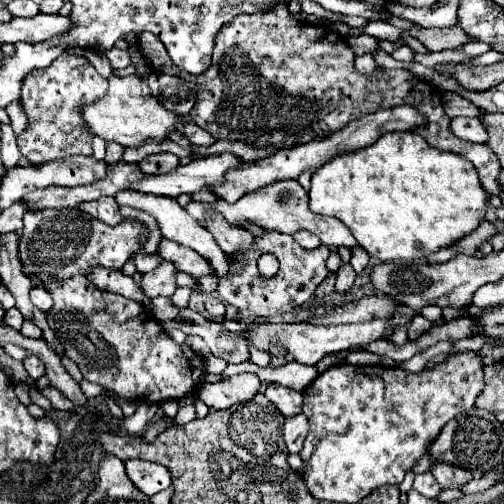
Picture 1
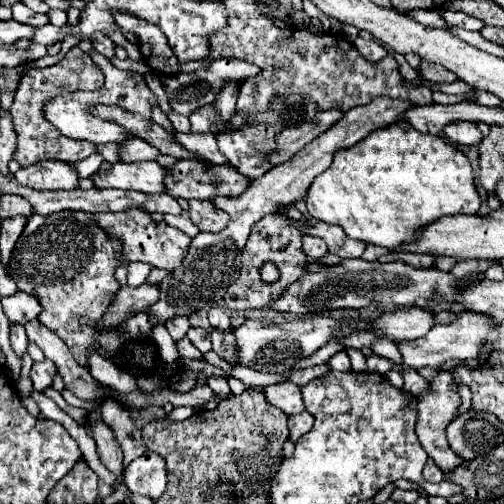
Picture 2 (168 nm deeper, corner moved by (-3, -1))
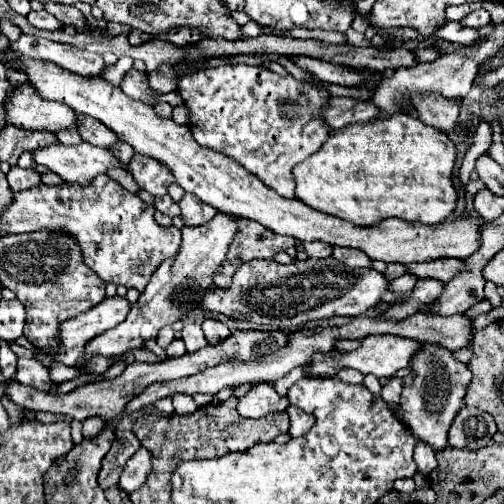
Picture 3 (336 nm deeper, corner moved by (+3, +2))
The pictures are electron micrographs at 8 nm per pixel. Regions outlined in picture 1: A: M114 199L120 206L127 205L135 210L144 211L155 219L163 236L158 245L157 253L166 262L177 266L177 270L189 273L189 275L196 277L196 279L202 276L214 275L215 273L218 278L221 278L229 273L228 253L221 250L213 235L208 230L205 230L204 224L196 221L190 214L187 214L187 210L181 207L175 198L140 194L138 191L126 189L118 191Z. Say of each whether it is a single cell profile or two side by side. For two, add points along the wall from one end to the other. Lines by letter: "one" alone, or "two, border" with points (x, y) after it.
A: two, border (162, 238), (169, 238), (174, 242), (192, 248), (215, 272)

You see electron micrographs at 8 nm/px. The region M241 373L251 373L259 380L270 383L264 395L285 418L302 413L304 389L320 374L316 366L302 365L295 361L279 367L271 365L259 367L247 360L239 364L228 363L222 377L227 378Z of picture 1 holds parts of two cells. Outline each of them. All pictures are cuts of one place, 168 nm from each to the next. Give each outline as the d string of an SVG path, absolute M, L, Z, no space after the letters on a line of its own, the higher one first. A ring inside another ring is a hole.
M247 360L239 364L227 364L227 368L222 372L222 377L227 378L241 373L251 373L256 375L261 381L266 383L277 383L304 392L304 389L319 376L316 366L302 365L291 361L279 367L259 367L255 363Z
M270 383L264 395L269 401L273 402L285 418L302 413L303 392L295 391L295 389L277 383Z

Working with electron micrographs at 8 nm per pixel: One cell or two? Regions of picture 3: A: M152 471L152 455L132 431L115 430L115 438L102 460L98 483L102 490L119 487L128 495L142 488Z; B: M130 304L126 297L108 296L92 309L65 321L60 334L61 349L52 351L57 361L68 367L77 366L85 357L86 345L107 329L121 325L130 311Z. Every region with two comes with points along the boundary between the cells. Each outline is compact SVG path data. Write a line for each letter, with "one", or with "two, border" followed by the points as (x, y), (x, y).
A: two, border (141, 446), (121, 468), (116, 483), (118, 486)
B: one

